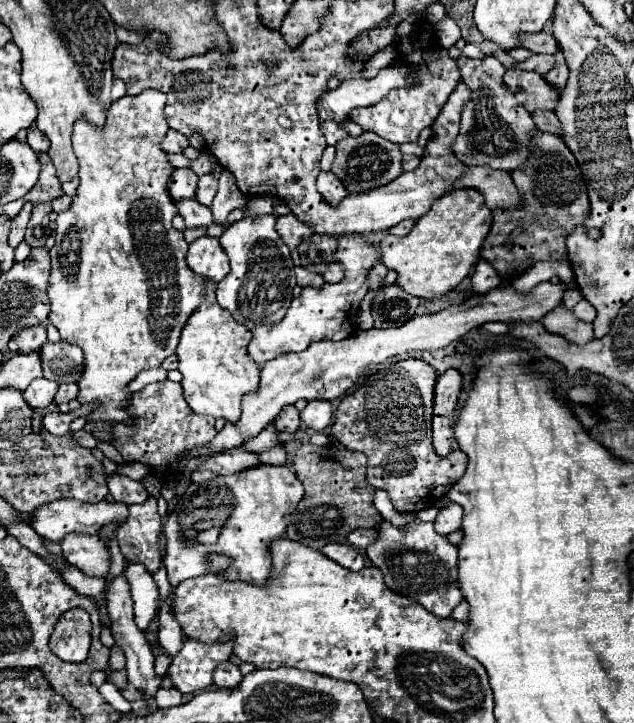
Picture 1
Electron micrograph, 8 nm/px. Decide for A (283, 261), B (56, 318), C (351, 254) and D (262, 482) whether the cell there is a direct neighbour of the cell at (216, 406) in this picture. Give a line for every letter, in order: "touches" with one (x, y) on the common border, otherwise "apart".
A: touches (228, 311)
B: touches (190, 315)
C: touches (247, 352)
D: apart

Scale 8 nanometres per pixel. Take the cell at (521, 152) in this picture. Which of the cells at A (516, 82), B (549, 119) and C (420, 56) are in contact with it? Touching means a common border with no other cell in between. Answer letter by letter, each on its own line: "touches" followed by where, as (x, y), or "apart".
A: touches (514, 93)
B: touches (533, 120)
C: touches (458, 70)

